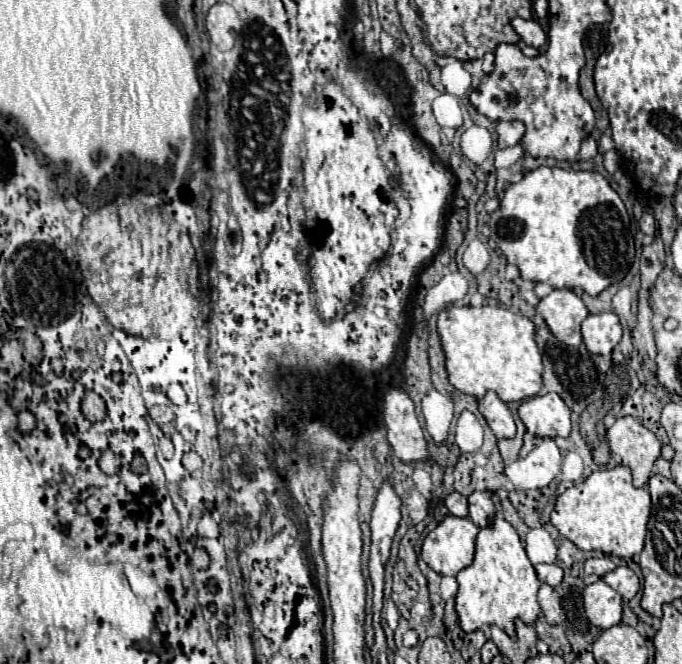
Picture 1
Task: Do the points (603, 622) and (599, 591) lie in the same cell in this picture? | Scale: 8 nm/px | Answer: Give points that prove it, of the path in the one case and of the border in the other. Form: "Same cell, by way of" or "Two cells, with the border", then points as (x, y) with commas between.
Same cell, by way of (607, 615)

